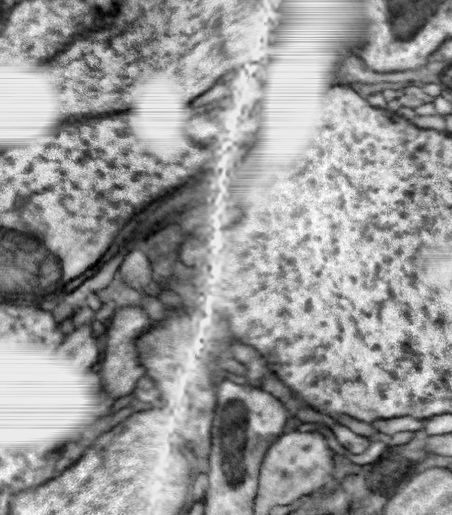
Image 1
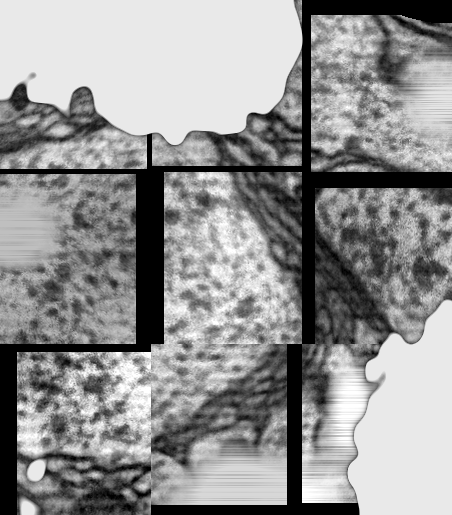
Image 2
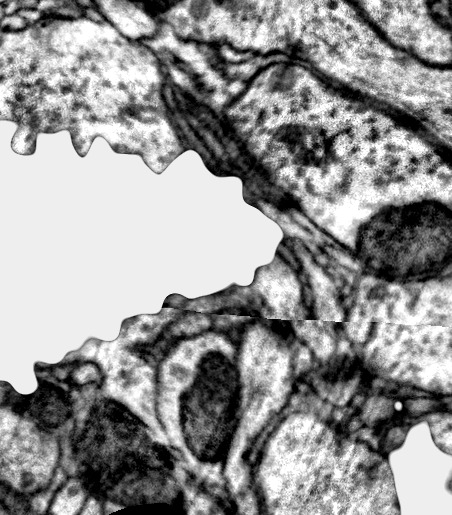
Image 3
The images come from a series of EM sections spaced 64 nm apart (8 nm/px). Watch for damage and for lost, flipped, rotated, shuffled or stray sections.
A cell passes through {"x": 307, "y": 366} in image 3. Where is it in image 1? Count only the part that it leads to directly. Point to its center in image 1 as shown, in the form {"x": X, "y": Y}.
{"x": 144, "y": 391}

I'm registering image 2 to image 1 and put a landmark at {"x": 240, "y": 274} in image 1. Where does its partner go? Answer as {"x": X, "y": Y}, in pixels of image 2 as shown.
{"x": 283, "y": 310}

